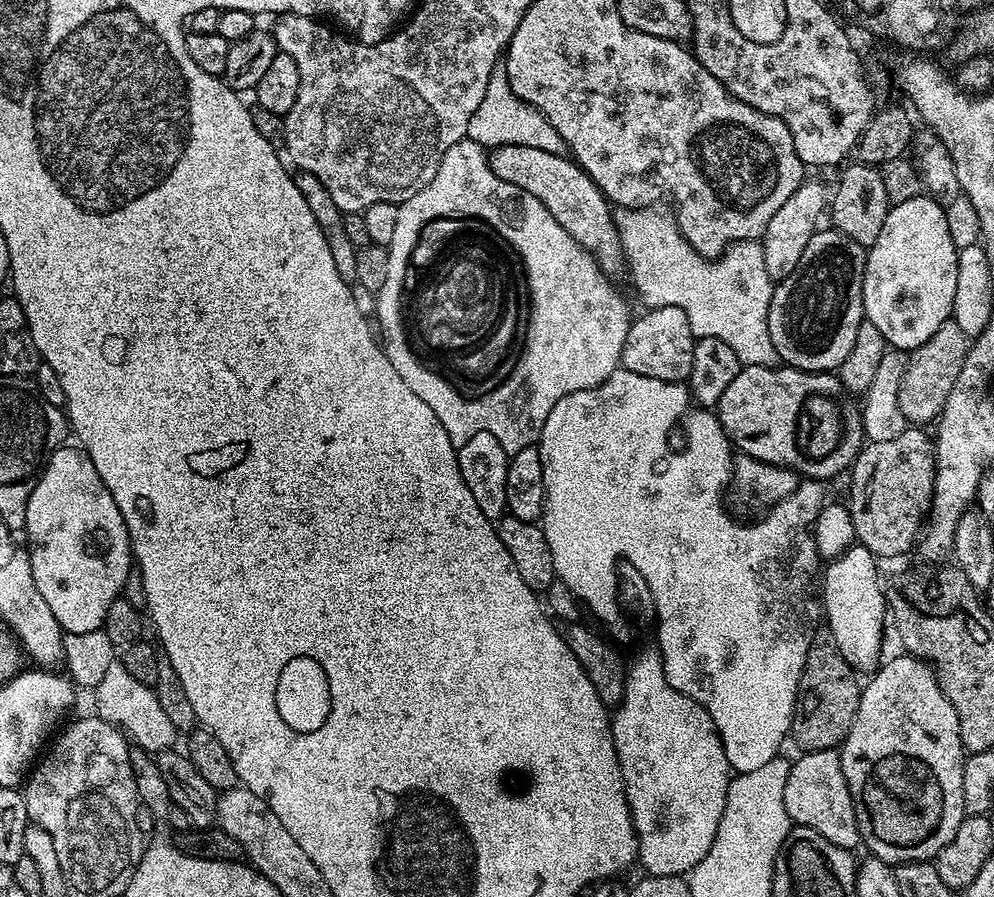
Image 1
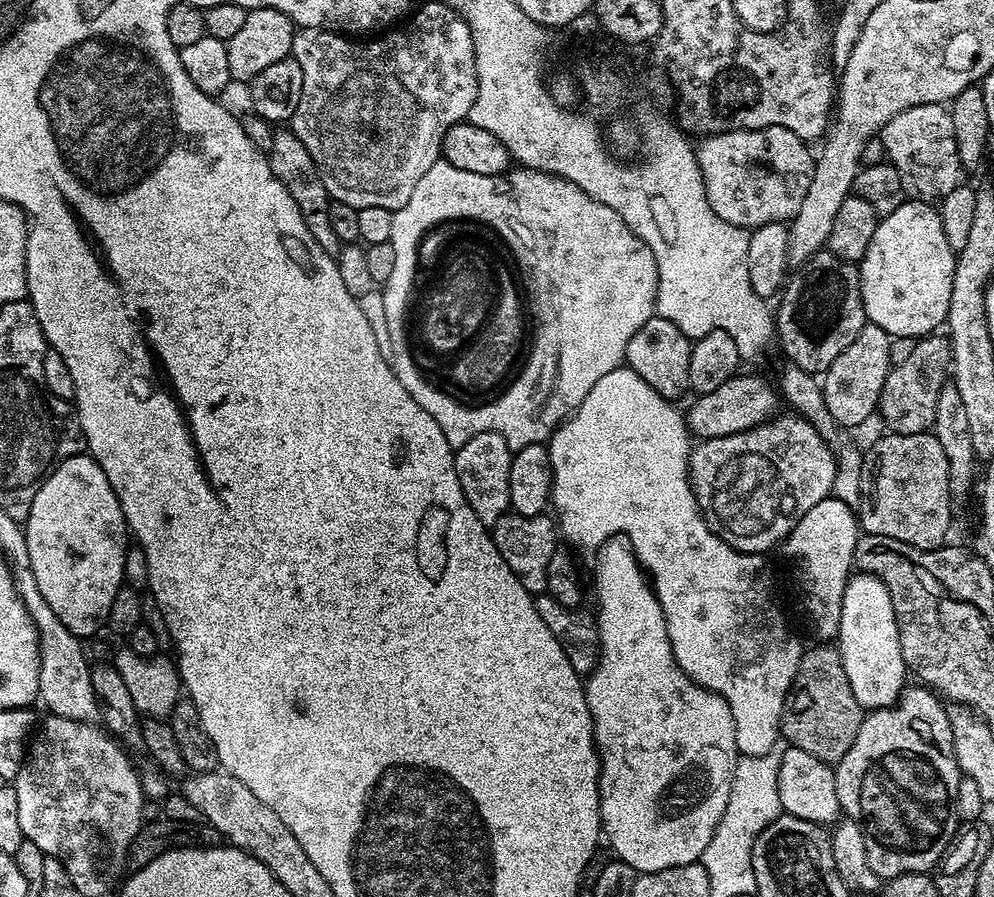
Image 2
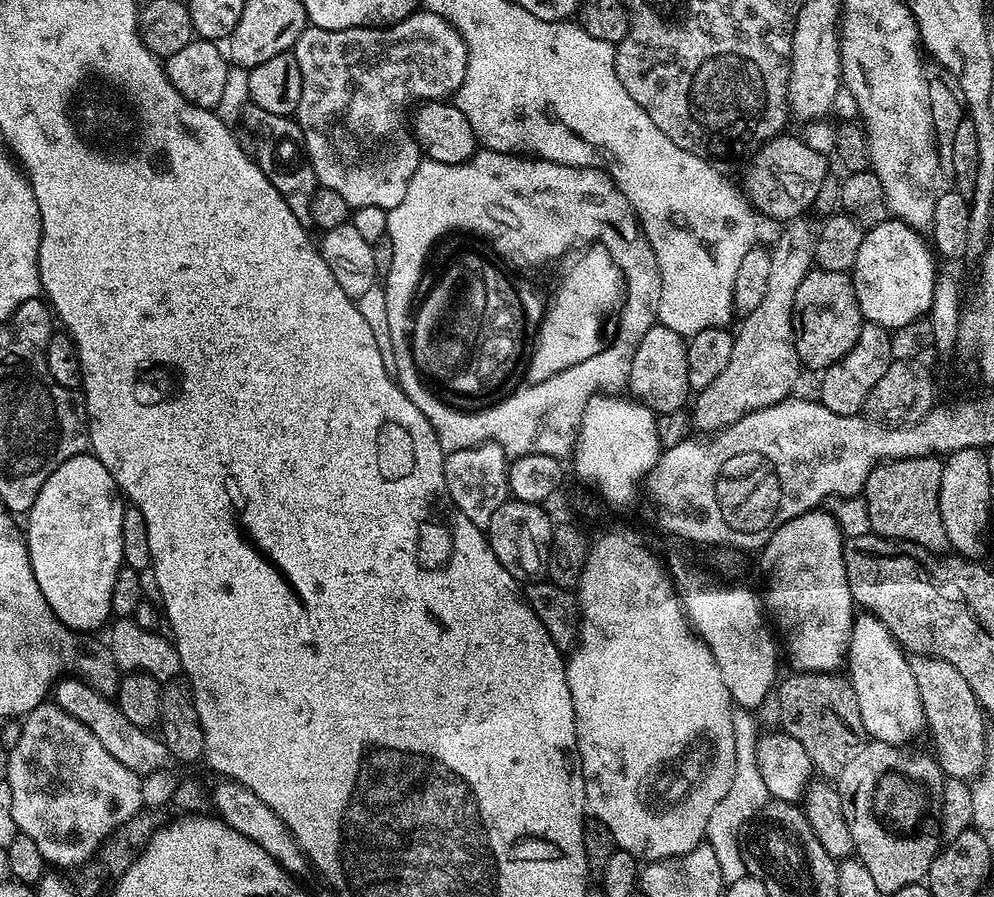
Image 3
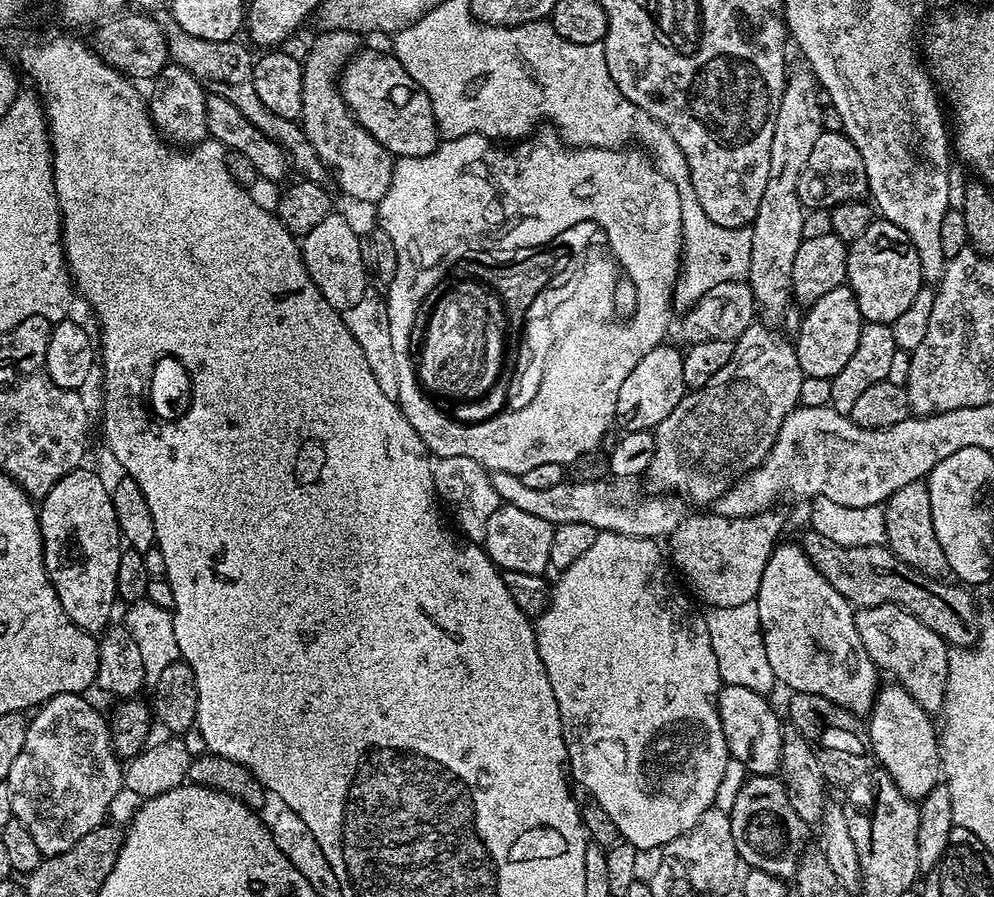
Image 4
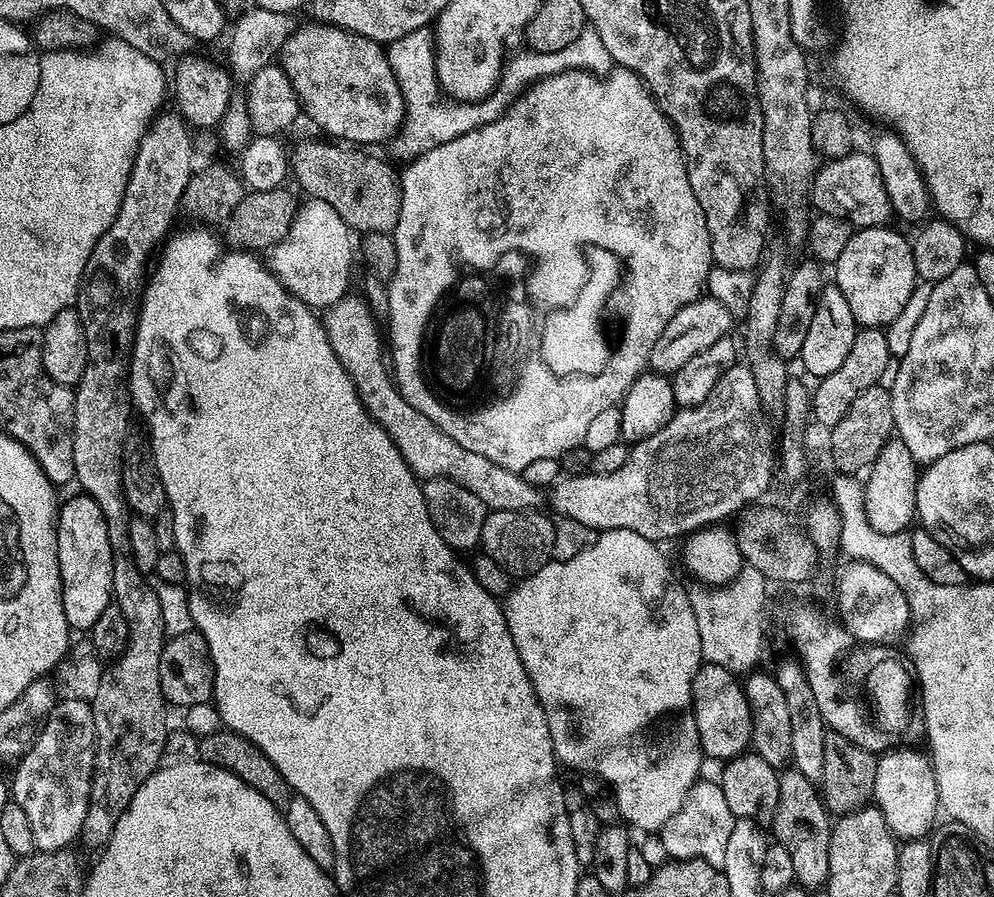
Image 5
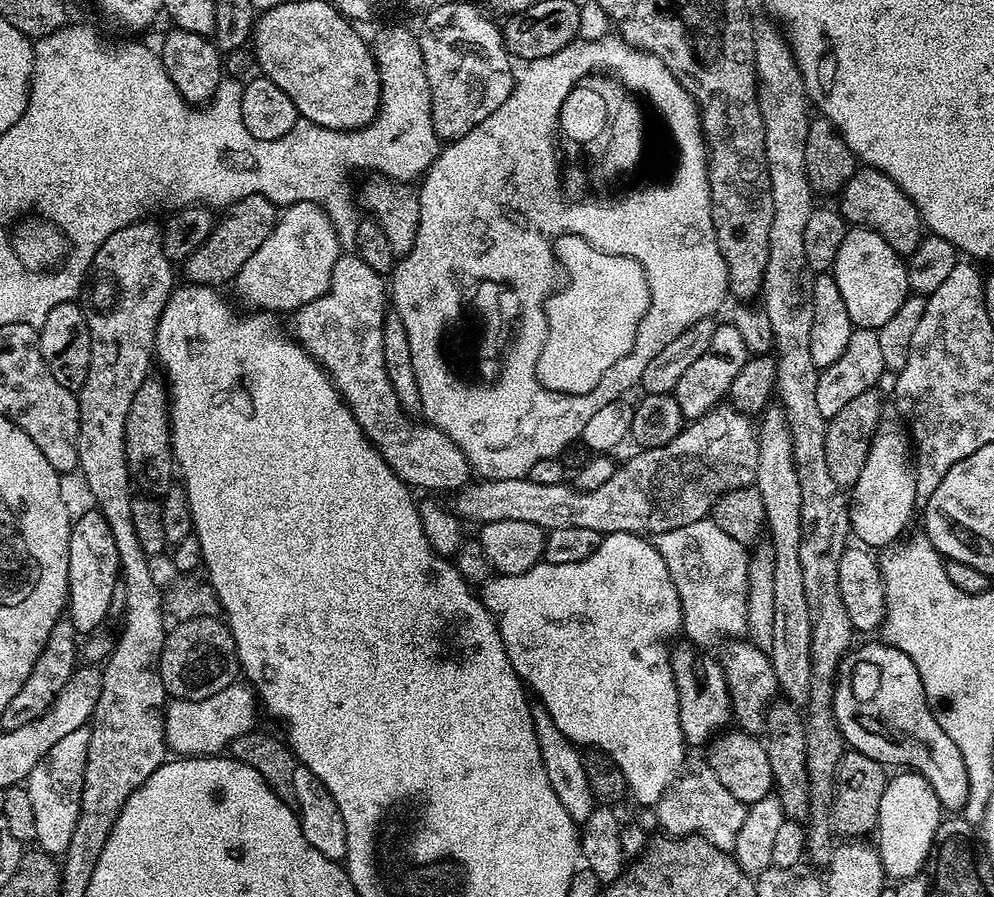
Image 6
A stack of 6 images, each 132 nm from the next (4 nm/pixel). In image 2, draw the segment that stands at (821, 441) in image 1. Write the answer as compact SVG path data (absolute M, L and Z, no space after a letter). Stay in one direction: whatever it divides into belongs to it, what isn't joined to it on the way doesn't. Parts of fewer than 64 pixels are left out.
M737 374L731 376L718 390L710 390L710 394L702 394L693 399L693 404L686 408L686 419L688 422L689 433L700 440L709 440L710 438L722 438L730 434L745 432L751 428L756 428L759 424L766 424L777 415L776 400L778 404L778 392L775 387L771 388L760 376L743 376Z

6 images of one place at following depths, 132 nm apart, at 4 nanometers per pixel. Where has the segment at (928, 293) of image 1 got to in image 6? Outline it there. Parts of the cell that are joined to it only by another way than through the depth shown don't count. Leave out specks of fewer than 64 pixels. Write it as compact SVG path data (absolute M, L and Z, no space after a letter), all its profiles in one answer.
M852 226L845 231L830 274L838 282L842 302L846 302L846 314L850 314L850 322L857 328L886 326L886 322L898 314L898 306L910 295L905 257L896 252L882 234L869 228Z

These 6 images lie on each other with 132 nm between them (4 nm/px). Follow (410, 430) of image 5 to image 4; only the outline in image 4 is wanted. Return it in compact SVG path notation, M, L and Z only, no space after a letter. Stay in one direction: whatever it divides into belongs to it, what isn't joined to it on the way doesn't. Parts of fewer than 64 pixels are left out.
M505 472L491 473L494 490L498 490L498 498L510 506L518 506L518 510L526 510L526 514L534 514L534 518L542 518L542 522L550 525L566 522L586 522L586 526L594 526L597 532L617 532L627 536L637 536L647 540L668 538L682 519L682 511L678 505L668 501L667 497L652 494L650 498L636 497L632 502L628 495L632 492L632 484L628 482L612 482L607 479L598 482L578 482L569 479L558 486L550 486L547 490L533 490L526 486L520 476Z

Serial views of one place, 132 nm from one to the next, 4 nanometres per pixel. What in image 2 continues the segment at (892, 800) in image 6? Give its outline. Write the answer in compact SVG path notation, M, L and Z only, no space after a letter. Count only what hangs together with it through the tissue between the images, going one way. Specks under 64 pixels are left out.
M868 572L853 575L846 586L838 647L842 666L846 666L846 678L850 678L850 690L854 690L854 698L858 698L863 708L890 708L900 699L900 693L906 687L906 669L894 602L884 583Z

